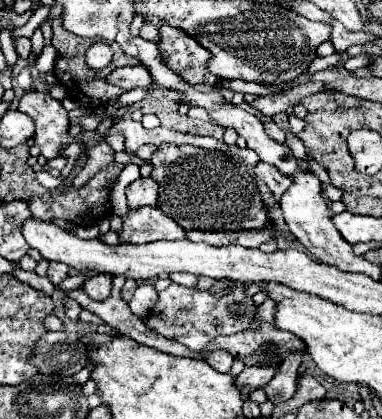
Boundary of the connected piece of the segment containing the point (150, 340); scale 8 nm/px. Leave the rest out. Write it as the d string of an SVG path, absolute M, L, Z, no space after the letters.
M119 278L113 280L111 286L111 296L107 300L91 300L83 290L69 290L67 296L75 298L83 308L89 308L91 312L95 312L105 324L113 326L117 332L133 338L139 344L157 348L165 354L171 356L187 356L187 358L201 358L201 352L193 352L191 348L185 348L183 344L177 344L177 340L167 340L165 336L151 332L151 328L147 328L131 310L129 304L121 298L121 288L125 282L121 282Z

